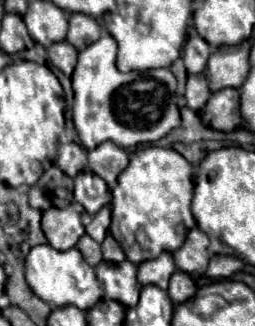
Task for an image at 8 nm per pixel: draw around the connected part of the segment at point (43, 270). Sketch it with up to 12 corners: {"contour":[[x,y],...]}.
{"contour":[[31,248],[25,276],[51,308],[103,298],[77,248]]}

